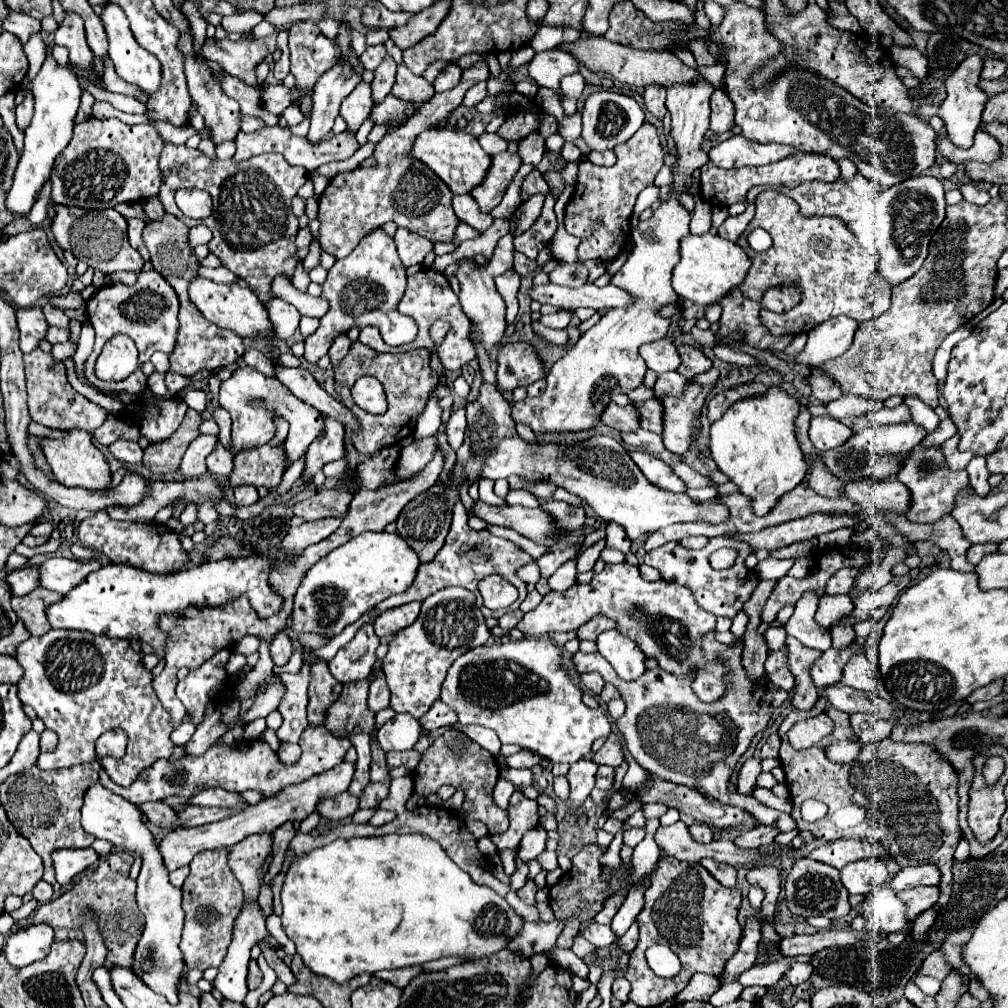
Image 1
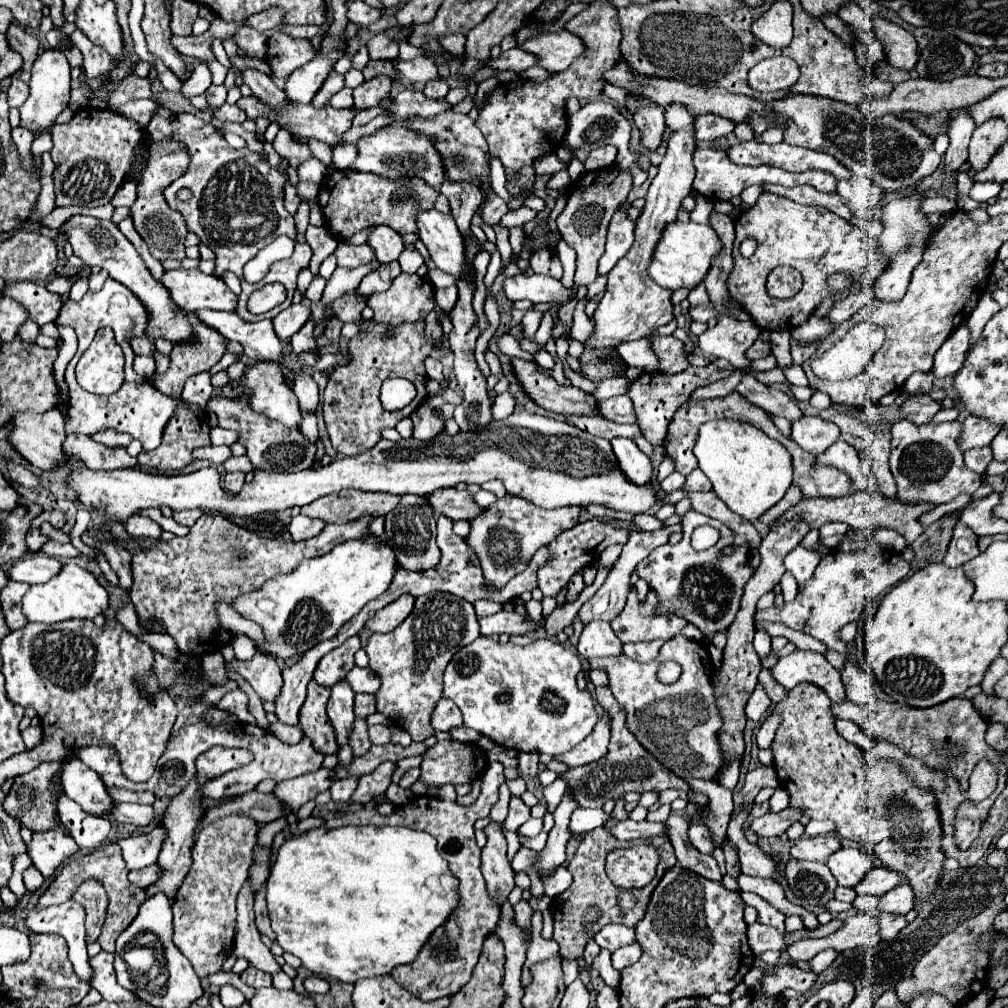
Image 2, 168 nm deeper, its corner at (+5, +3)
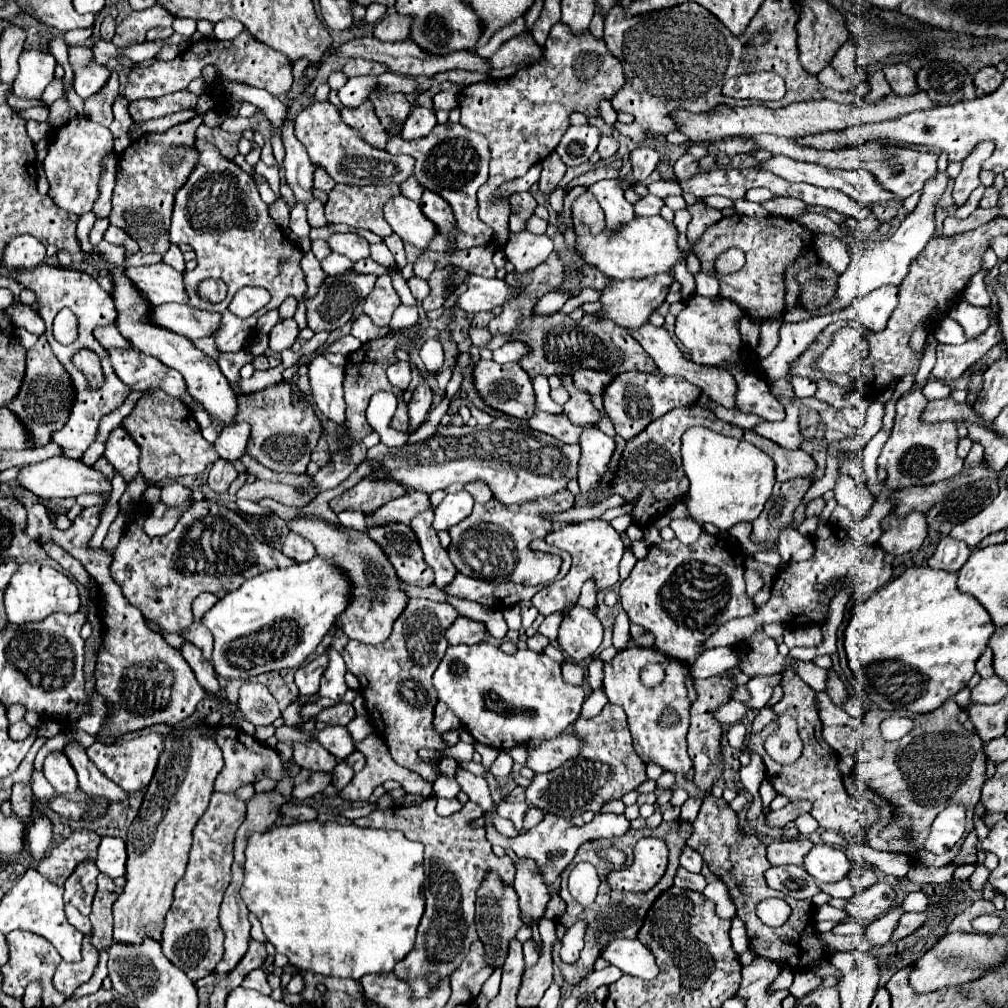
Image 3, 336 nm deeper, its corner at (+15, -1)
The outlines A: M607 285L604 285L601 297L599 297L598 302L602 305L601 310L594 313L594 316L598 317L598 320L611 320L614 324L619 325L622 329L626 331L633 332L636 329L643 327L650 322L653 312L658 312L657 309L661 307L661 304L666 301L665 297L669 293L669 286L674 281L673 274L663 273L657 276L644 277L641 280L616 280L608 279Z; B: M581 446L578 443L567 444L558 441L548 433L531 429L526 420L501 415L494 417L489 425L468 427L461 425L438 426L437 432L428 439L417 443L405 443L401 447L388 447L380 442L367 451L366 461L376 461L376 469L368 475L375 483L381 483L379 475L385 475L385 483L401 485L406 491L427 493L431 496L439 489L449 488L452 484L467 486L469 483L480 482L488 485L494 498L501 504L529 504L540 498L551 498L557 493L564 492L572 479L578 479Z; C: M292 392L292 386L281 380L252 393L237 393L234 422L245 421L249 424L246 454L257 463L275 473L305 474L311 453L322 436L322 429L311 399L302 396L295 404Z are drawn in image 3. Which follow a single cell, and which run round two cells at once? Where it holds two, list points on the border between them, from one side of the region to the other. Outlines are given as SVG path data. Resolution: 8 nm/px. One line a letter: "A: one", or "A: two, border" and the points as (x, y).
A: one
B: one
C: one

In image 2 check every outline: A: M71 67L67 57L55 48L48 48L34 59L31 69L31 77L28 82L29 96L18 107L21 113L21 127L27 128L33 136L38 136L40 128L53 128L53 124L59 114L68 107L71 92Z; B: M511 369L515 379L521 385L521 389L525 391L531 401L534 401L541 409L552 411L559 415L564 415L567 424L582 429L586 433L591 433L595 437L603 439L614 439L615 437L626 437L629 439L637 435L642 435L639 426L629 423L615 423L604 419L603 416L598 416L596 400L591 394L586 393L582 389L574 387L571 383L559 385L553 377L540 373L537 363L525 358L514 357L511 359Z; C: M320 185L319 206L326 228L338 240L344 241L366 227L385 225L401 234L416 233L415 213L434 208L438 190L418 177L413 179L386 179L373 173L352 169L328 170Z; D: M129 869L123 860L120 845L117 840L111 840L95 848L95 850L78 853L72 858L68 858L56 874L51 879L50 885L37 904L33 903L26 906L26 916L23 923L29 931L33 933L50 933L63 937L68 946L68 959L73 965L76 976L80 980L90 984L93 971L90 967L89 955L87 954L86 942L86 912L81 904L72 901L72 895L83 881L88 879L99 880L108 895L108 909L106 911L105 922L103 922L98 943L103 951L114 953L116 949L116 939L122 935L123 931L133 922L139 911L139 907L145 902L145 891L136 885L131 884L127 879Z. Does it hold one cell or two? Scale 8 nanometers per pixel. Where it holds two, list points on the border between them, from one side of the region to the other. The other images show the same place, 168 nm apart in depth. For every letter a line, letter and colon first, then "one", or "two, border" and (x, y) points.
A: one
B: two, border (565, 416), (567, 414), (597, 416)
C: one
D: two, border (71, 900), (68, 899), (42, 907), (37, 903)

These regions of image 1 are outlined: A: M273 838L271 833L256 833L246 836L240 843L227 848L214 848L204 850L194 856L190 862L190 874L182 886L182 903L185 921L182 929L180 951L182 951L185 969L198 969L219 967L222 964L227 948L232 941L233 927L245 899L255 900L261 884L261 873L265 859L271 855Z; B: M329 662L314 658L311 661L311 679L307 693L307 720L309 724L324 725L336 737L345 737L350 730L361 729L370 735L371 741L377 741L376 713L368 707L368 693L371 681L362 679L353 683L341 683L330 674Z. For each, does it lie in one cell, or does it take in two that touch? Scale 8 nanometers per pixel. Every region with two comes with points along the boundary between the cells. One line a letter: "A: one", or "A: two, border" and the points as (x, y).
A: two, border (227, 848), (227, 865), (241, 886), (245, 898)
B: two, border (343, 683), (340, 693), (325, 711), (323, 724)

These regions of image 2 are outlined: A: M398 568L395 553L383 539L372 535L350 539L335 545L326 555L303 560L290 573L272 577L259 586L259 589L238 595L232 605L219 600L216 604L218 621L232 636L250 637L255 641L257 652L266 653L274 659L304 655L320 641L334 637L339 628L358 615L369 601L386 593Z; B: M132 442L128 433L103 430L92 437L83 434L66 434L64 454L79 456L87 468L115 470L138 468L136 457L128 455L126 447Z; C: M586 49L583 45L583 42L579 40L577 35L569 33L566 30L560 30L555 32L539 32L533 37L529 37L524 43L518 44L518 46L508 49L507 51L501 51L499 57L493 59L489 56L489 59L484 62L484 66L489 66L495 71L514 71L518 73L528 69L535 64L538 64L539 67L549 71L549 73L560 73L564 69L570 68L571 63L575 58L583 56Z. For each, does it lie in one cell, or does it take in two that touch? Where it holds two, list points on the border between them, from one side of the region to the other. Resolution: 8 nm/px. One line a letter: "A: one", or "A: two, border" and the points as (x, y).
A: two, border (232, 605), (243, 617), (252, 620), (262, 631), (263, 639), (255, 642)
B: two, border (89, 438), (110, 448), (125, 448)
C: two, border (518, 46), (531, 52), (538, 63)

